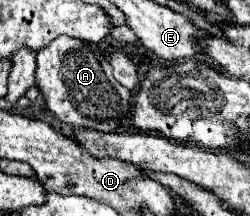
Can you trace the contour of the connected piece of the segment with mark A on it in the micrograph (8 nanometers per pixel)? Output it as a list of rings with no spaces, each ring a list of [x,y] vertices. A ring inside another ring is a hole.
[[[61,36],[37,52],[35,84],[45,96],[47,108],[61,122],[75,128],[117,132],[131,110],[131,92],[117,84],[107,56],[97,44],[85,44],[77,38]]]

